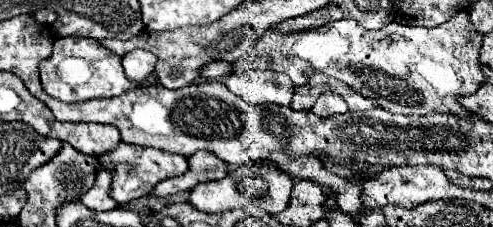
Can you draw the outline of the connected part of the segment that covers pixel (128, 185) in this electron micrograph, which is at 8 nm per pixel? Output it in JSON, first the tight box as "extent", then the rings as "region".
{"extent":[98,142,188,204],"region":[[[120,142],[120,148],[110,152],[110,156],[98,158],[100,168],[102,168],[102,164],[118,164],[118,172],[114,172],[114,184],[112,184],[112,192],[110,192],[118,204],[128,204],[136,198],[150,194],[158,182],[172,178],[172,176],[180,176],[188,168],[188,160],[184,156],[154,150],[154,148],[138,148],[134,144],[122,144],[122,142]]]}

